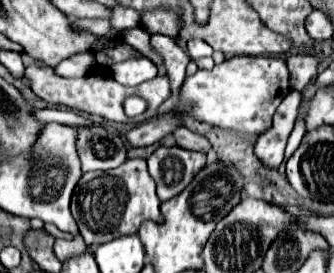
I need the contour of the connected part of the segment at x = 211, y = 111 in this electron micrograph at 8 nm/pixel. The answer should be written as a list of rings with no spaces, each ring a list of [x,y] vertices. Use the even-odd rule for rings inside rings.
[[[233,56],[213,70],[197,70],[197,74],[185,78],[177,110],[187,110],[189,116],[219,128],[259,136],[271,128],[271,118],[289,90],[289,70],[283,58]]]

